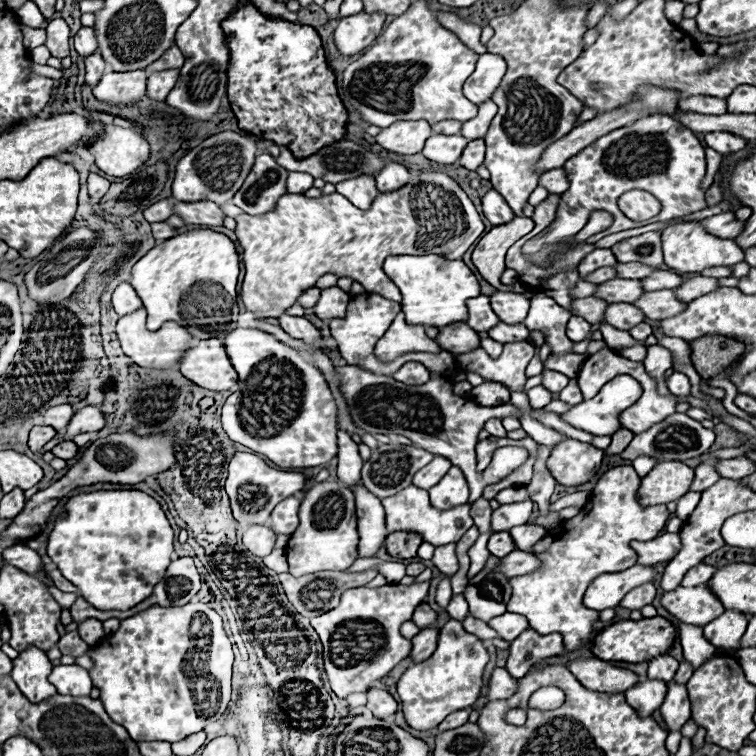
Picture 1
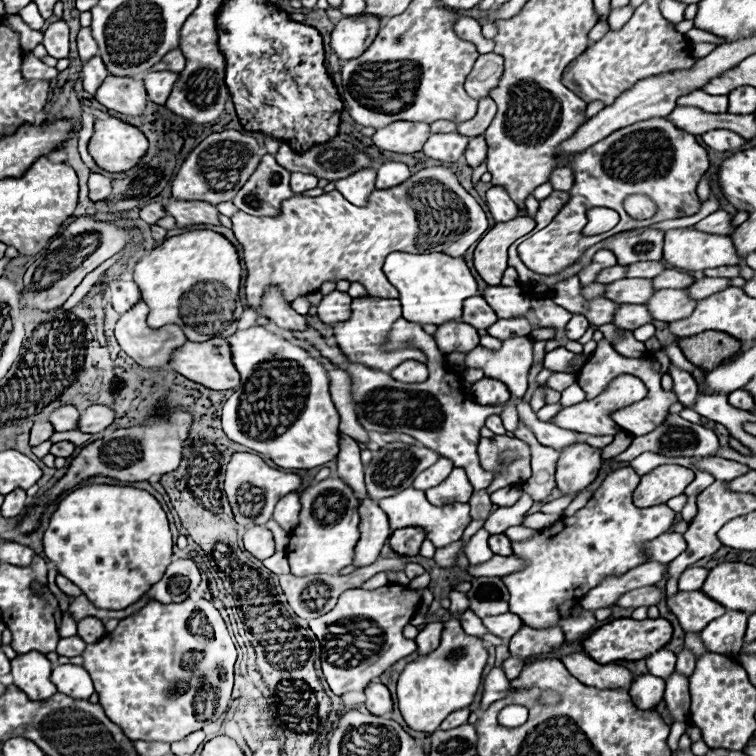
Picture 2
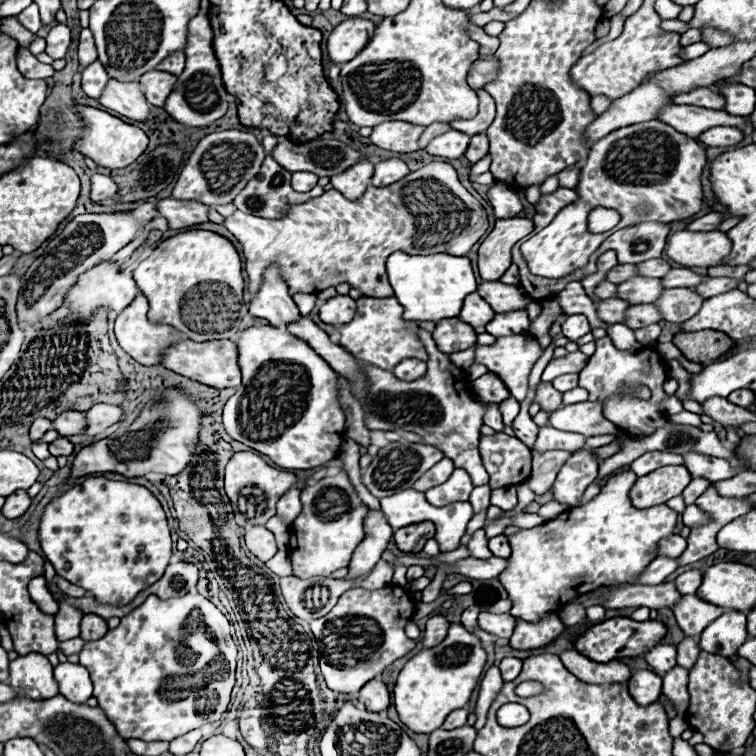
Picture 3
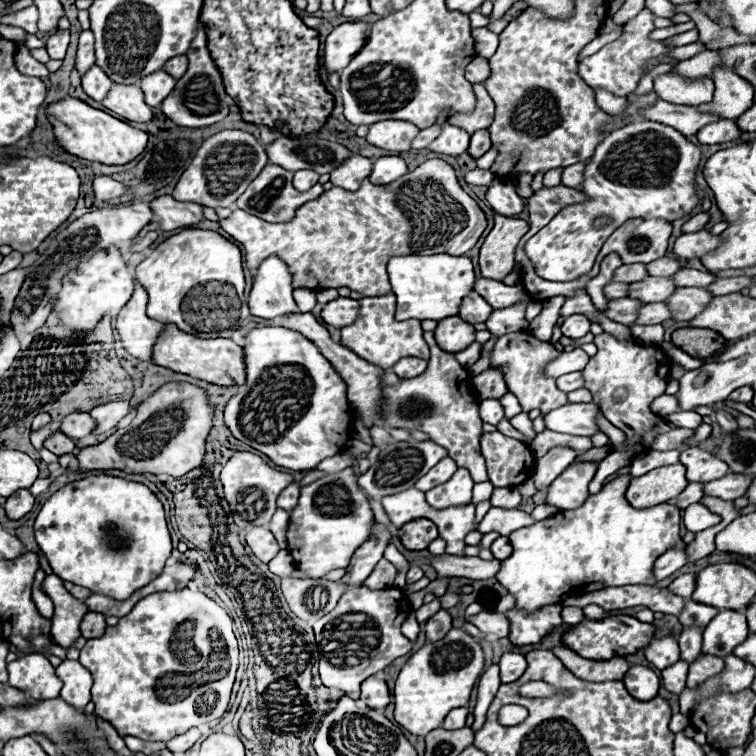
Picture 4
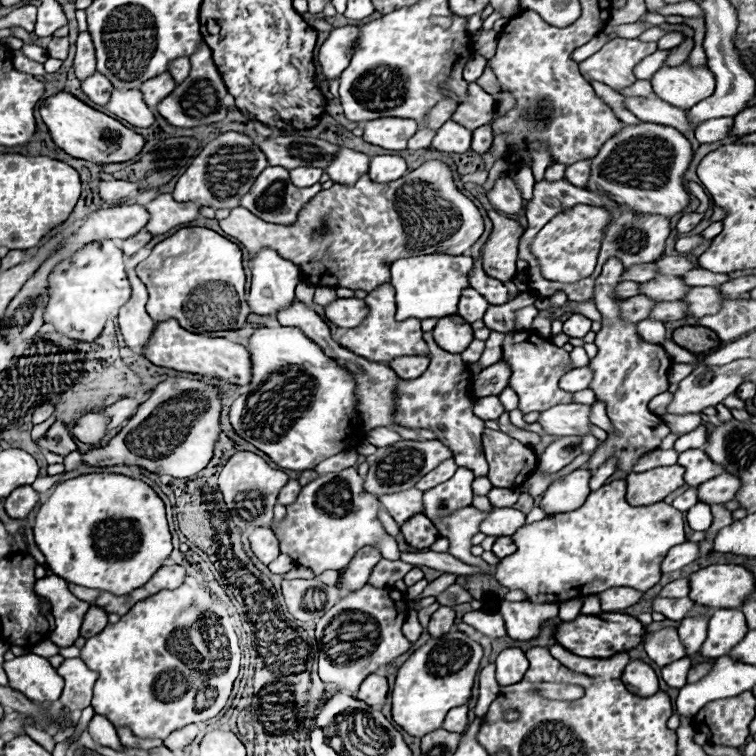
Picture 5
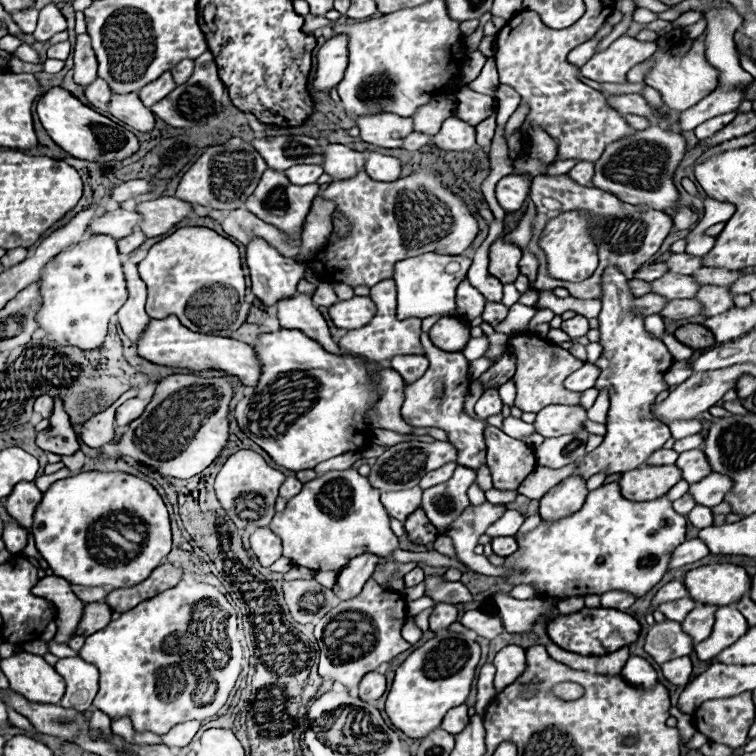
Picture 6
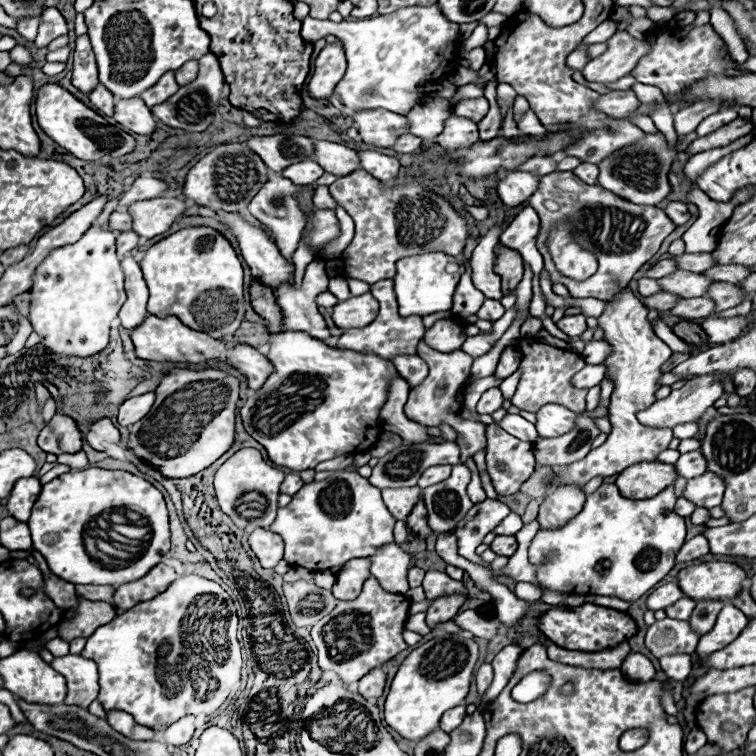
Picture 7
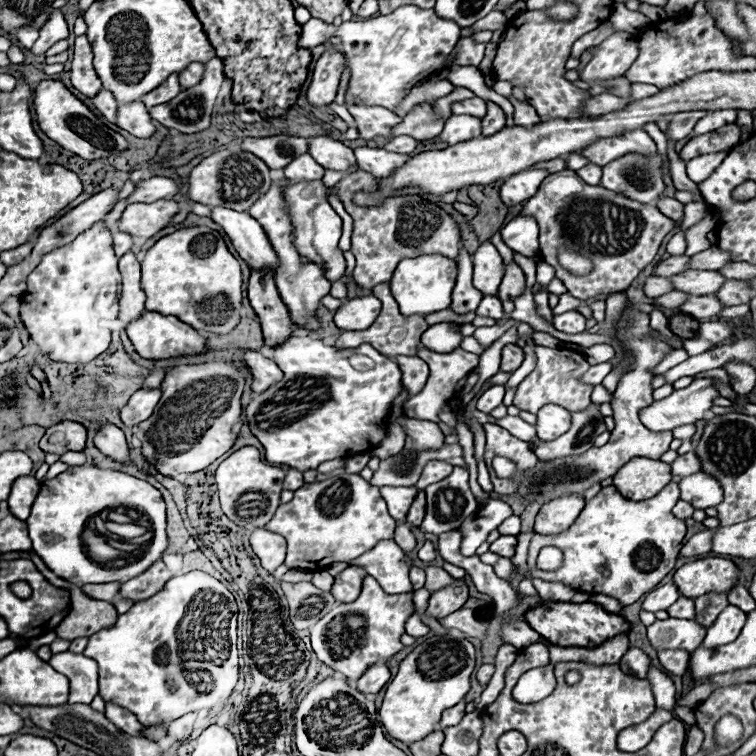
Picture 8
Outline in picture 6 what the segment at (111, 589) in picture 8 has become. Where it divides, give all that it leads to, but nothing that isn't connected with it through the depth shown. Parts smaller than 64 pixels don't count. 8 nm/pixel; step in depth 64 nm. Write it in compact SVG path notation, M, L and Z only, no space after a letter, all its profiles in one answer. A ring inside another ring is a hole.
M72 586L74 594L82 600L82 602L102 602L108 596L106 588L86 588L86 586Z

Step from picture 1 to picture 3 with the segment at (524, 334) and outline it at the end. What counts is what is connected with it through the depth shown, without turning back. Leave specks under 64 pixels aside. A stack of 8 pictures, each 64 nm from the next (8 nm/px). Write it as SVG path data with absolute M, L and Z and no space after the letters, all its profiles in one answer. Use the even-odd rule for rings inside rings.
M512 310L504 314L494 314L494 318L486 324L486 332L492 336L510 336L520 334L530 328L530 320L526 316L526 310Z

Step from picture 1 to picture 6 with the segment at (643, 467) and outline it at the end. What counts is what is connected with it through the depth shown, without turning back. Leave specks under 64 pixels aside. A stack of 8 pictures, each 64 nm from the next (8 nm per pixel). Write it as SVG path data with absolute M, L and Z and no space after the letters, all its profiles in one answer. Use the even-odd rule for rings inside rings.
M662 448L662 450L658 450L654 456L650 456L646 464L648 464L648 466L666 466L666 464L676 464L676 458L678 458L678 452Z

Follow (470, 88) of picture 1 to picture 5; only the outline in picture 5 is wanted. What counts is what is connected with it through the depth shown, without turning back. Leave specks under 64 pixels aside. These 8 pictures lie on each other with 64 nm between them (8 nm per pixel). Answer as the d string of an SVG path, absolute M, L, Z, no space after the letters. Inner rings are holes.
M472 54L470 62L464 68L464 80L466 82L476 82L482 76L484 68L486 68L486 58L480 56L480 54Z

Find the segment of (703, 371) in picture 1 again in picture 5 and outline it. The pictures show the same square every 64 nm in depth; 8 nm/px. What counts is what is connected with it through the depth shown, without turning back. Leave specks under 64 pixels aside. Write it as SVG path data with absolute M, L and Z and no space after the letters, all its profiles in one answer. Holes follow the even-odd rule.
M702 326L676 328L672 340L694 354L704 354L720 346L720 338L710 328L702 328Z

